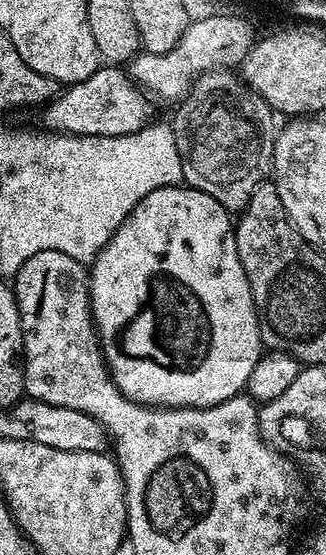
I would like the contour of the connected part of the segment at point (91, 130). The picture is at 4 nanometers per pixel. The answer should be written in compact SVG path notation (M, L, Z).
M103 65L88 79L72 83L60 90L50 103L42 108L42 126L51 133L88 135L89 137L121 137L137 133L152 122L152 100L140 91L118 66Z

